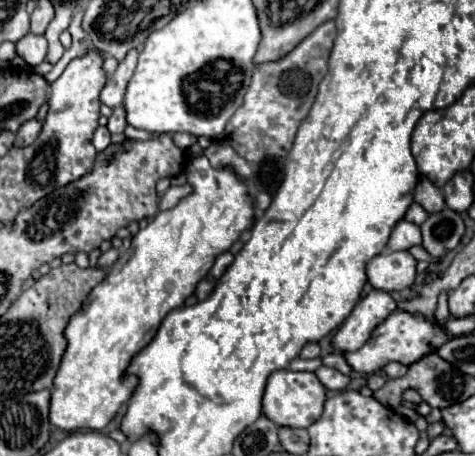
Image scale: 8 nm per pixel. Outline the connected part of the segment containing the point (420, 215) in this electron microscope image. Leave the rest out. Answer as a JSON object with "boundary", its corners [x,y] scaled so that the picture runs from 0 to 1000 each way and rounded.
{"boundary":[[[869,443],[865,452],[861,452],[861,461],[857,461],[857,469],[853,469],[853,482],[861,482],[861,487],[869,487],[869,491],[891,491],[895,482],[899,482],[899,465],[895,465],[895,456],[886,452],[886,447],[878,447],[878,443]]]}

